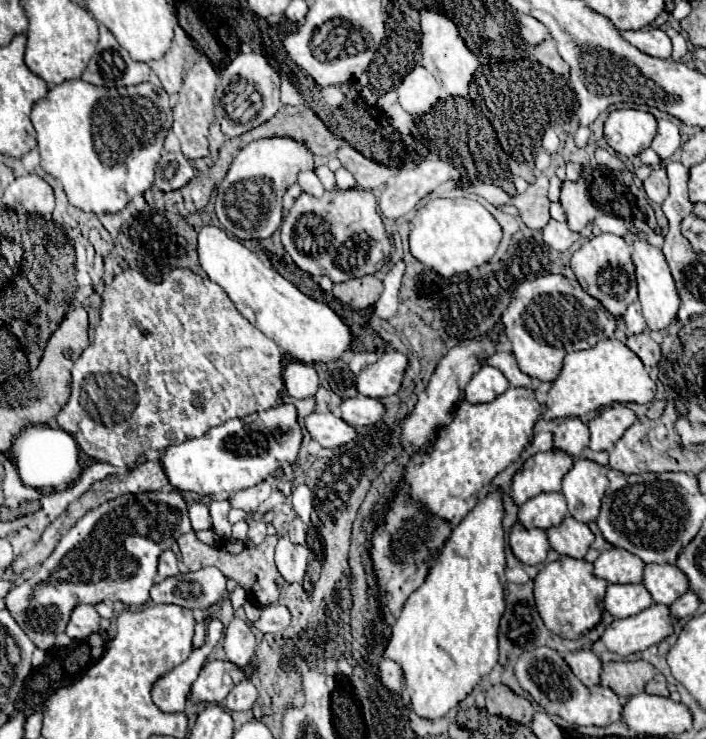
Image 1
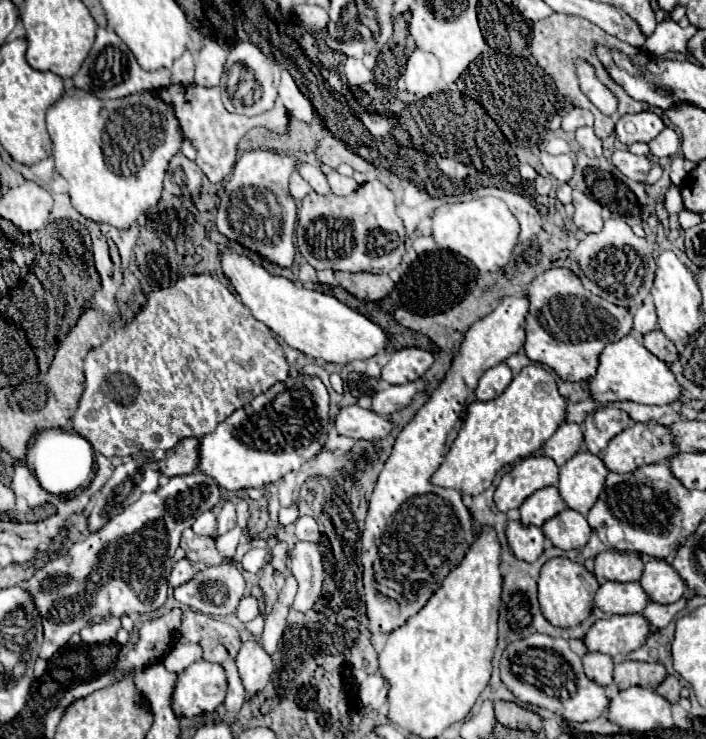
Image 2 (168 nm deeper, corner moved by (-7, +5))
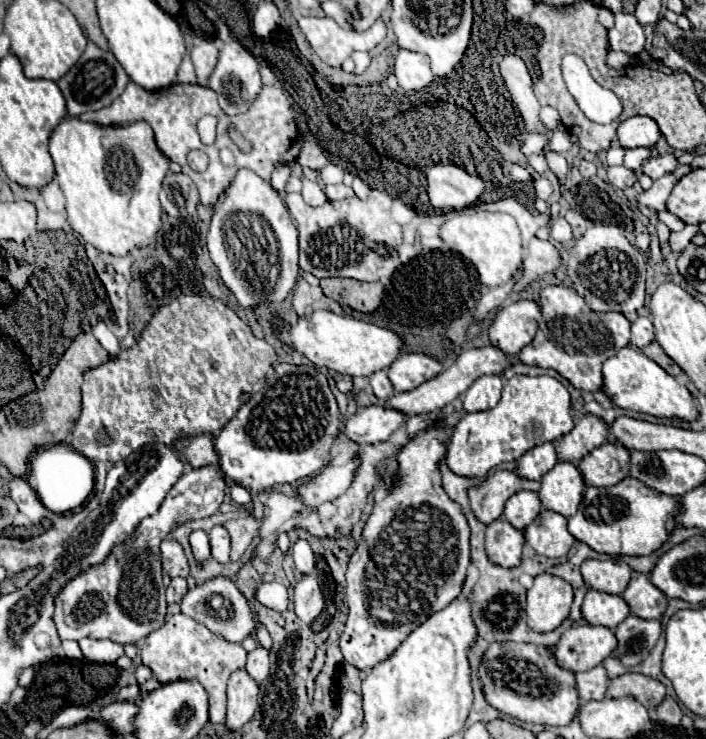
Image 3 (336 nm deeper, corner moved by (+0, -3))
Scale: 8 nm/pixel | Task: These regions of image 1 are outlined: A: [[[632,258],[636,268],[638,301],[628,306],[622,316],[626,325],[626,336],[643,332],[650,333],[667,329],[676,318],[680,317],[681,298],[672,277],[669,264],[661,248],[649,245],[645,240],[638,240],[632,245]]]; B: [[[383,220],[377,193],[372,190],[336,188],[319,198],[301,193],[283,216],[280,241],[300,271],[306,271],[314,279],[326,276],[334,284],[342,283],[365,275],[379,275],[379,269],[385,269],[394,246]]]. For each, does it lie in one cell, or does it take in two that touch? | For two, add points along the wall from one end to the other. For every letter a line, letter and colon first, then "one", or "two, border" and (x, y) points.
A: two, border (638, 299), (641, 312), (649, 330)
B: one

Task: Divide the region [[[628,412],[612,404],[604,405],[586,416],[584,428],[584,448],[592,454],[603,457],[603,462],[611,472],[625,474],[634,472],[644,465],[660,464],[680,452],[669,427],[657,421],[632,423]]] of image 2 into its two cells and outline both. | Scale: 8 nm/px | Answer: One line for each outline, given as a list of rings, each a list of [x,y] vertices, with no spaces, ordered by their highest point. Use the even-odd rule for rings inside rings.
[[[612,404],[604,405],[586,416],[584,428],[584,448],[592,454],[603,457],[609,442],[632,424],[621,408]]]
[[[649,421],[648,423],[632,423],[629,428],[620,432],[618,436],[614,436],[609,442],[603,462],[611,472],[619,472],[625,474],[627,472],[634,472],[637,468],[644,465],[660,464],[680,452],[677,443],[674,442],[673,435],[670,434],[669,427],[659,424],[657,421]]]

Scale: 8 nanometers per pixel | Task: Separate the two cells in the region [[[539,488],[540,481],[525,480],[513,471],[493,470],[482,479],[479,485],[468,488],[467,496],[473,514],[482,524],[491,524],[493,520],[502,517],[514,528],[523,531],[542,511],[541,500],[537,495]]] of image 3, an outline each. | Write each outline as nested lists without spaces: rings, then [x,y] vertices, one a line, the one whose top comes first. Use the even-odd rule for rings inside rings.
[[[491,471],[479,485],[468,488],[470,508],[477,520],[488,525],[502,517],[505,502],[515,492],[532,490],[537,493],[540,481],[525,480],[513,471]]]
[[[520,490],[505,502],[502,518],[522,530],[529,526],[542,511],[539,495],[532,490]]]

